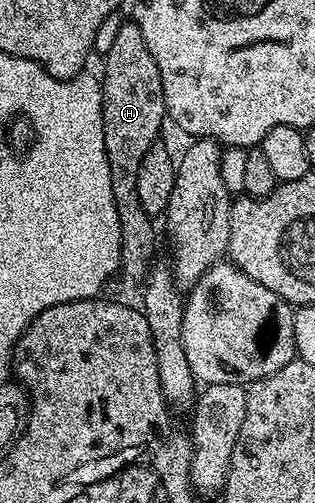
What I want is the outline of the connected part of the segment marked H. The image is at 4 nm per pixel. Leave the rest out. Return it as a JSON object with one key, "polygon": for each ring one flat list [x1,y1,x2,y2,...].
{"polygon":[[127,20,124,26,115,30,115,39,107,50,107,59,103,62,101,73,103,88,103,135,105,136,105,156,109,160,109,180,113,184,113,204,117,204,117,220,121,232,121,263,122,273,131,278,146,279,151,257,155,254,155,226,152,215,141,208,141,200,137,200,137,168,151,147,156,145,159,129,165,123,167,105,163,99,161,88,161,72,157,72,157,60,145,48,145,40,141,40,141,28,137,28,134,20]]}

